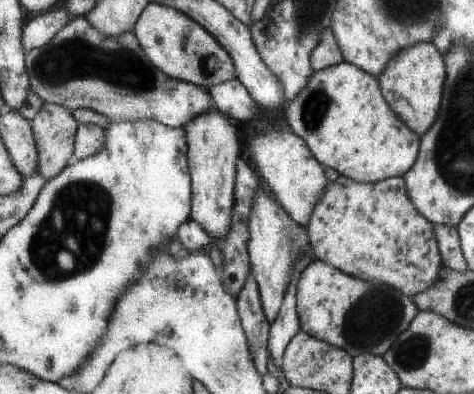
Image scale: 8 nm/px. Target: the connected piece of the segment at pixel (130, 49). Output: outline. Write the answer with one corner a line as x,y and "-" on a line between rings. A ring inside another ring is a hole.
74,16
66,26
62,26
54,34
54,38
50,38
48,44
26,52
24,66
26,66
26,76
30,78
30,90
36,96
40,96
40,100
44,100
46,104
62,106
68,112
90,110
90,112
102,114
104,118
114,118
114,120
142,118
142,120
156,120
170,128
186,128
186,124
192,124
196,116
202,116
208,110
214,110
214,100
208,88
178,82
158,72
140,50
132,30
124,30
120,34
110,36
90,26
86,16

